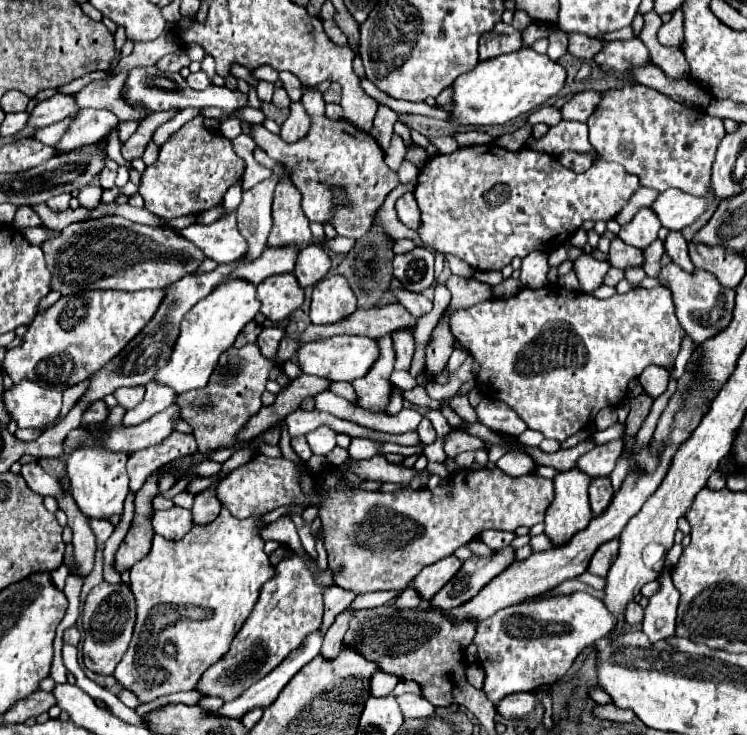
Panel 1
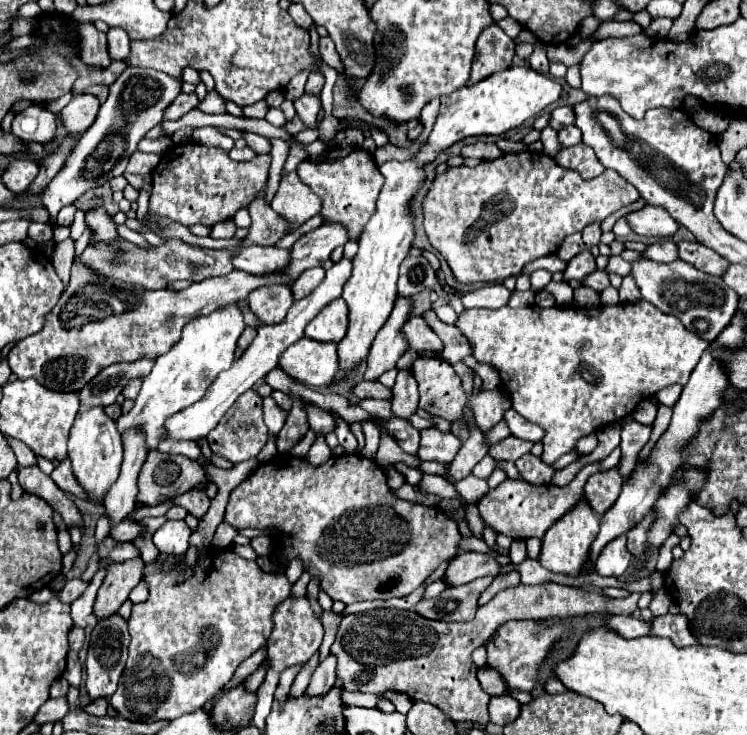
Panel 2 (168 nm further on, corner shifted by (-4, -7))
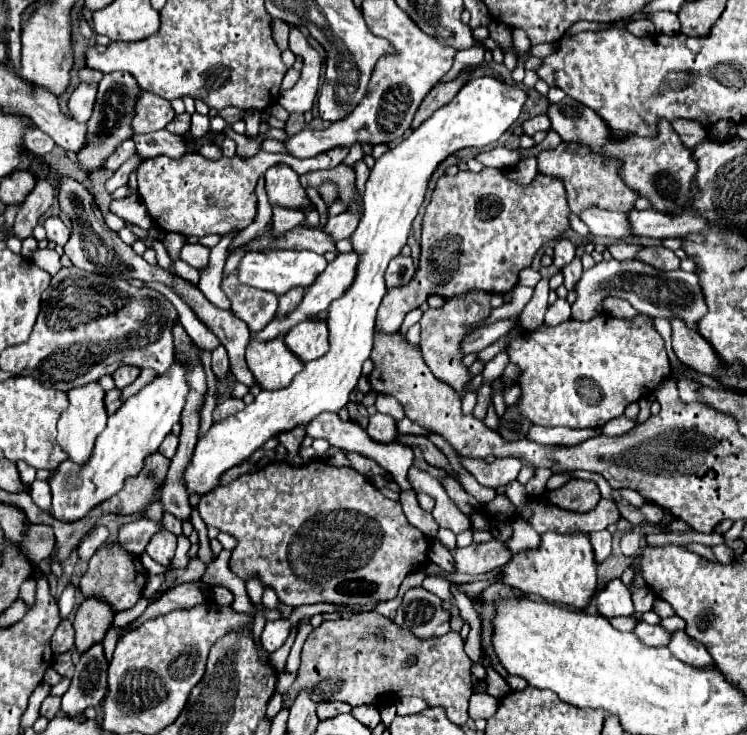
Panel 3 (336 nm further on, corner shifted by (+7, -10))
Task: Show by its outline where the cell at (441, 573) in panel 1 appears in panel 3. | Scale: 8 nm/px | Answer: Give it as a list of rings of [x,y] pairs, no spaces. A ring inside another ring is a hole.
[[[499,540],[485,544],[473,542],[467,548],[457,548],[453,552],[453,558],[455,558],[455,572],[479,576],[503,568],[511,560],[511,552]]]

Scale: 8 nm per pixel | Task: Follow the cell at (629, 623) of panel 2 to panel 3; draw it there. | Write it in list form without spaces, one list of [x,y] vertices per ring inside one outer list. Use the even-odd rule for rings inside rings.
[[[643,620],[637,622],[633,628],[633,634],[647,646],[667,646],[669,644],[669,632],[663,630],[661,626],[651,626]]]

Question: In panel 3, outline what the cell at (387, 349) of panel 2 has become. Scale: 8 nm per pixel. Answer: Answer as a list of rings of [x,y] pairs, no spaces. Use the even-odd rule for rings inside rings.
[[[483,168],[481,172],[457,172],[455,176],[441,176],[431,194],[431,202],[423,216],[421,234],[421,264],[419,272],[407,286],[387,290],[379,312],[375,334],[397,334],[405,314],[419,308],[429,294],[443,298],[465,294],[469,290],[485,290],[491,294],[505,294],[517,284],[517,276],[527,268],[543,244],[563,236],[569,224],[569,202],[561,178],[537,174],[529,184],[517,184],[507,178],[503,168]]]

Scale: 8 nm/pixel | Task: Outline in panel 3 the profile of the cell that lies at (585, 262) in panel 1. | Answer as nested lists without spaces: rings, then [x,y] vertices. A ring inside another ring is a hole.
[[[559,240],[555,244],[555,258],[553,264],[561,270],[563,266],[567,266],[571,260],[575,258],[575,246],[569,240]]]

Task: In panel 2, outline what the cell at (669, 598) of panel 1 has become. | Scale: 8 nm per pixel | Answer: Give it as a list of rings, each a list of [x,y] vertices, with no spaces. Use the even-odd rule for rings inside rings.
[[[664,615],[652,619],[652,635],[668,637],[676,647],[698,645],[698,639],[688,629],[688,619],[684,615]]]

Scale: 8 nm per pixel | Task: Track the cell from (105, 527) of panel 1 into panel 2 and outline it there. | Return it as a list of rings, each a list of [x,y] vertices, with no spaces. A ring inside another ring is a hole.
[[[126,519],[120,525],[116,525],[116,529],[110,531],[110,537],[118,543],[120,541],[134,541],[138,537],[144,537],[144,527],[132,519]]]

